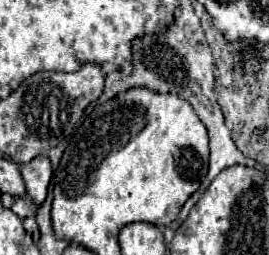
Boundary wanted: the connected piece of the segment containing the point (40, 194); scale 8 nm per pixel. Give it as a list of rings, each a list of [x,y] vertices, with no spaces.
[[[35,157],[33,161],[25,163],[21,169],[23,181],[25,181],[25,189],[27,189],[27,197],[35,203],[41,205],[47,197],[47,187],[51,181],[51,163],[47,157]]]

